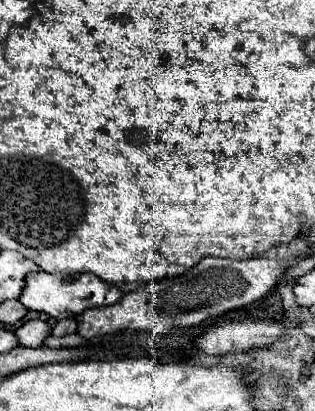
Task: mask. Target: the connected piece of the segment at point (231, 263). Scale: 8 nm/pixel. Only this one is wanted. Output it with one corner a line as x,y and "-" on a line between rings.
205,258
195,268
181,276
165,278
141,286
137,292
127,292
117,304
89,308
77,316
79,334
83,338
109,336
119,330
143,330
153,334
165,334
171,328
185,328
201,324
205,318
221,316
227,310
243,308
259,298
263,298
271,288
275,288
285,262
251,258
251,260
225,260
225,258

